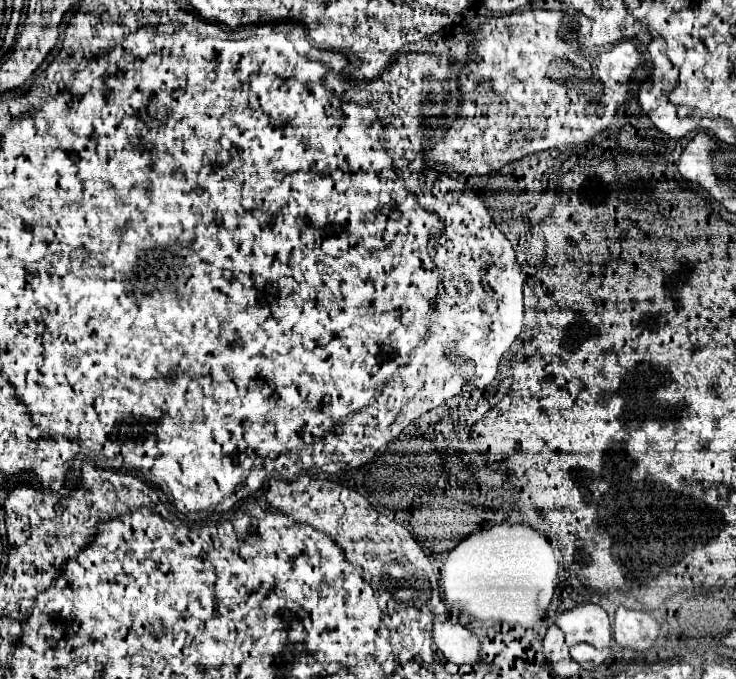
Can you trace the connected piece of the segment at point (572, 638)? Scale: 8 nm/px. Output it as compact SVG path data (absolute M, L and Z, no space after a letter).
M579 605L571 611L565 611L557 619L559 629L565 633L567 645L589 643L597 649L611 645L611 623L609 615L599 605Z

